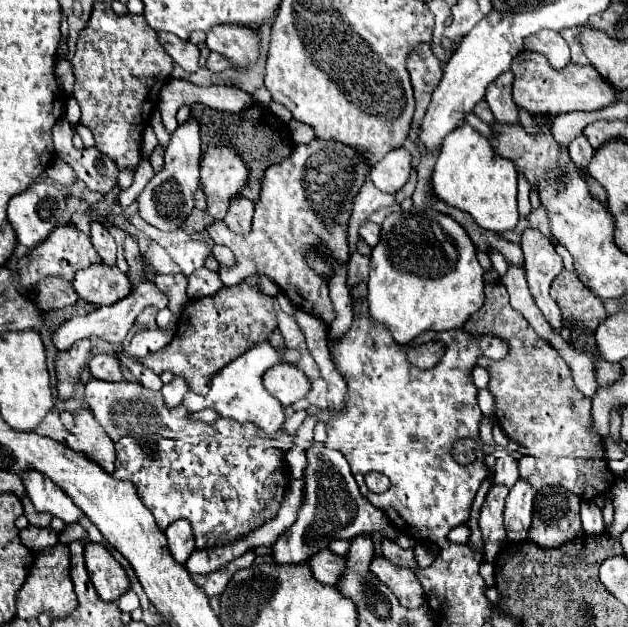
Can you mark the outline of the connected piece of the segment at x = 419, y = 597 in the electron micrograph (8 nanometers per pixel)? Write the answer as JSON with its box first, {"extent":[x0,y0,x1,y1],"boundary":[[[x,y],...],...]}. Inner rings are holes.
{"extent":[371,556,427,608],"boundary":[[[383,556],[371,558],[371,572],[389,586],[389,590],[397,596],[399,604],[405,608],[419,608],[427,602],[423,588],[419,586],[419,580],[415,578],[413,570],[393,566]]]}

